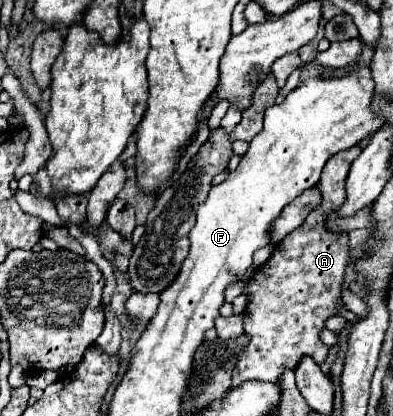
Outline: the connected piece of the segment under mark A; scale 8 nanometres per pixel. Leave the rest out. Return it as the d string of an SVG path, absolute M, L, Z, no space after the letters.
M353 146L347 152L333 154L329 162L323 168L323 176L317 182L317 188L321 190L321 204L317 210L313 210L305 222L293 230L289 236L283 238L283 242L273 250L271 258L257 268L257 272L245 282L247 294L247 308L245 308L245 334L249 336L249 344L243 348L243 354L239 356L235 368L233 368L233 386L239 386L245 380L263 380L263 382L275 382L281 384L281 376L285 370L295 370L301 362L301 356L313 358L317 364L323 364L329 346L321 342L321 332L325 328L325 320L329 316L337 316L345 302L341 298L341 284L345 276L345 268L349 262L349 238L347 234L335 234L325 226L325 220L331 212L337 212L341 208L341 202L345 202L345 176L349 172L349 164L359 156L361 148Z

